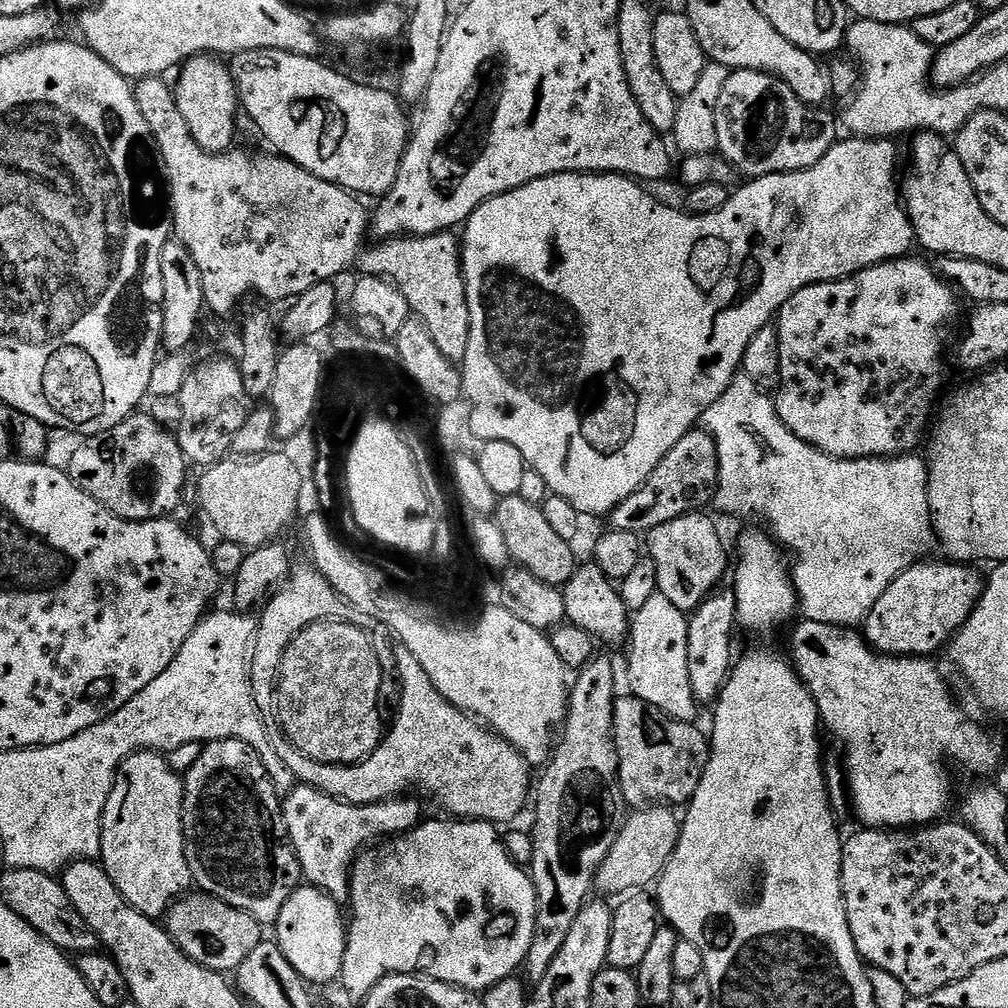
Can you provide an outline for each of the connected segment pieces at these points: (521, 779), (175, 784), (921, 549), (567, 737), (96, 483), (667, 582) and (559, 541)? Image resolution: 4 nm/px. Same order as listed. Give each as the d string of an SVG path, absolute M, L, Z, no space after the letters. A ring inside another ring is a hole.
M293 567L279 591L263 605L256 625L256 641L252 655L254 702L258 706L260 715L265 719L266 734L270 734L270 742L274 750L278 758L286 762L290 774L294 774L294 778L300 784L308 784L328 796L345 800L347 804L377 804L383 800L395 800L415 790L421 797L429 796L438 807L445 808L448 811L445 813L449 817L461 820L487 820L489 824L497 826L510 823L523 810L524 803L527 800L529 803L530 793L534 788L533 769L528 759L514 745L506 742L475 716L468 715L462 709L454 707L446 698L442 698L434 682L430 682L430 674L422 670L418 658L414 658L414 654L410 654L410 650L402 646L397 647L396 652L396 672L400 675L400 713L397 714L396 721L390 724L384 739L374 750L374 754L367 756L361 764L323 764L314 762L314 758L306 758L306 754L299 752L288 741L278 718L276 682L280 674L280 663L292 639L302 630L306 630L306 626L319 620L346 618L349 624L365 630L371 629L371 624L374 624L372 613L363 612L359 606L354 606L349 600L339 596L336 588L330 586L330 582L326 582L326 578L316 567L307 567Z
M135 752L122 762L122 766L116 772L114 786L110 790L110 798L106 802L106 810L102 814L102 850L98 860L104 865L110 882L114 882L114 886L118 886L122 898L126 898L126 902L130 902L130 906L134 906L134 910L146 914L155 921L167 917L168 909L193 887L192 871L186 862L186 850L184 849L184 782L181 773L174 771L168 765L167 755L158 752Z
M738 374L730 382L726 394L706 410L702 417L702 424L706 431L716 440L718 446L718 458L720 459L720 481L716 487L716 498L714 508L725 512L728 516L761 516L768 525L767 531L789 553L796 555L794 560L794 571L792 572L792 583L796 586L798 597L798 608L807 619L814 622L826 622L827 624L843 624L845 626L863 625L865 618L870 614L874 602L882 598L886 586L898 578L910 566L921 563L924 556L933 547L937 547L936 530L932 527L932 511L928 501L928 465L919 455L909 454L907 456L867 456L865 460L839 460L798 438L782 422L782 418L776 409L776 401L767 391L761 390L750 378Z
M596 654L575 678L570 684L562 735L543 769L544 777L541 780L539 777L534 788L536 821L530 827L534 842L530 875L536 887L536 921L534 939L522 965L533 985L546 978L546 970L558 958L558 950L562 950L574 918L589 903L596 871L608 857L626 819L620 789L620 759L612 731L618 699L616 668L610 657Z
M133 414L118 426L89 436L72 452L66 463L70 479L86 494L90 494L104 508L109 508L124 520L162 520L173 515L172 511L184 500L184 483L188 480L190 464L179 448L177 437L149 414Z
M703 511L691 512L682 518L662 522L647 533L646 552L652 555L656 567L655 587L678 610L691 614L695 608L721 587L724 571L730 568L730 552L724 549L724 540L716 524Z
M524 494L506 496L497 503L494 518L506 537L509 557L519 567L525 568L547 584L563 586L568 583L568 579L575 574L578 567L578 559L576 560L575 554L572 553L573 545L552 529L539 503L531 504Z

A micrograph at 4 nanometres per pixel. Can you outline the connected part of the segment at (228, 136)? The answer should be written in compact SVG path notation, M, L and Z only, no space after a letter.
M212 54L195 56L186 61L179 69L180 77L174 80L176 93L176 109L182 118L186 118L186 126L190 126L190 134L198 146L207 152L231 152L236 140L236 112L241 111L240 96L236 93L236 79L232 77L232 69L223 59Z

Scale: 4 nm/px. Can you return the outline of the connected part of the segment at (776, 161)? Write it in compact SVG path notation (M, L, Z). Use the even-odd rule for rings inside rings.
M742 68L731 73L718 100L718 152L745 177L801 172L817 164L838 139L838 120L823 107L803 104L777 76Z

